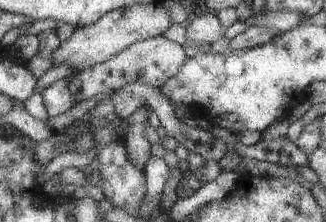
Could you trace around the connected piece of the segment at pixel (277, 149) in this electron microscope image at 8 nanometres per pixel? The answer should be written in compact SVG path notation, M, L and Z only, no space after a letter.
M284 132L276 139L260 139L250 146L237 142L235 147L241 157L278 163L284 167L309 166L307 154L290 141Z

